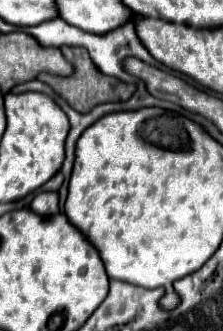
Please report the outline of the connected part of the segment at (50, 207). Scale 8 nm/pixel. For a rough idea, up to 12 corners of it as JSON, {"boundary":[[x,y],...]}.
{"boundary":[[42,192],[32,200],[30,208],[42,216],[60,212],[58,194]]}

